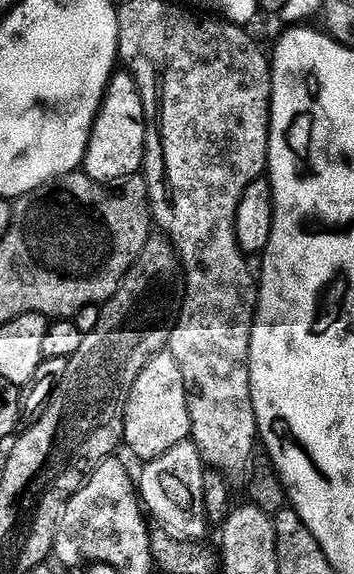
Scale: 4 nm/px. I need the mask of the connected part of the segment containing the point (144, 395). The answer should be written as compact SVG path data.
M170 351L154 355L146 367L143 367L137 381L133 383L132 390L128 395L124 413L123 444L136 457L141 457L141 462L157 460L159 456L166 455L168 451L193 436L192 416L188 406L188 384L184 381L182 367L174 359Z

